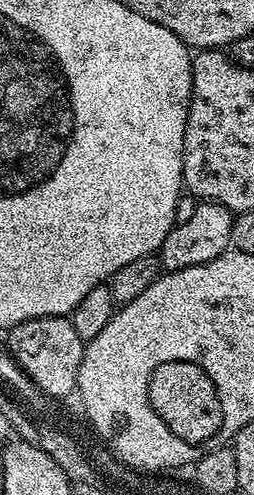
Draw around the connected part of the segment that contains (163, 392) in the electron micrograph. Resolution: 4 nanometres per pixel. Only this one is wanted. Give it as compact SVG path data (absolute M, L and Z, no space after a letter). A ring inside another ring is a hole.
M176 360L156 366L150 378L146 380L146 402L152 414L162 422L166 432L194 450L198 446L206 446L222 432L218 430L220 424L224 422L222 402L216 396L214 386L206 376L206 372L196 368L192 360L184 360L184 362Z

